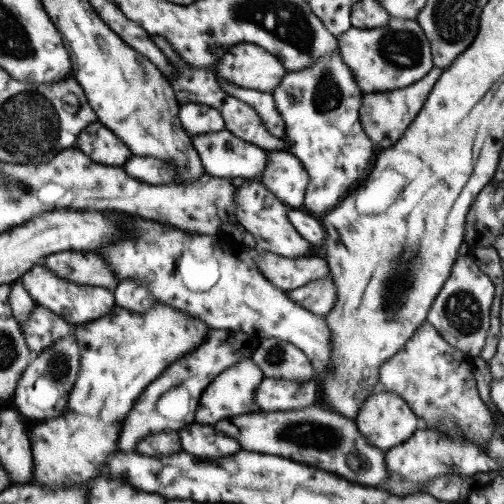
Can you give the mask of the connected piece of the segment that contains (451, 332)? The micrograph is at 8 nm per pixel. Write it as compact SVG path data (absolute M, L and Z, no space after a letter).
M467 253L455 260L450 276L428 311L427 321L437 328L450 345L474 358L479 356L486 344L494 295L494 283L478 268L470 253Z

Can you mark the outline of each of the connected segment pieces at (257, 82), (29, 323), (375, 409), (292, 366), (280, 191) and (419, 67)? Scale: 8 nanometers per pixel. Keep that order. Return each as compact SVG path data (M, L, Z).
M238 43L216 63L216 79L226 79L238 87L272 93L287 73L282 62L264 48Z
M36 305L21 327L26 344L34 355L38 355L54 341L74 334L74 326L66 323L58 314L45 306Z
M380 388L368 395L368 398L358 410L355 423L366 443L384 453L402 445L414 435L416 430L421 428L420 419L412 413L409 405L402 400L402 397Z
M274 337L257 342L251 359L262 369L265 377L298 381L316 378L305 353L295 344Z
M284 150L268 151L268 166L259 181L266 185L288 208L303 208L308 171L302 161Z
M390 17L388 24L374 28L350 27L337 37L339 54L350 68L363 93L401 89L418 82L435 65L422 27L415 20Z

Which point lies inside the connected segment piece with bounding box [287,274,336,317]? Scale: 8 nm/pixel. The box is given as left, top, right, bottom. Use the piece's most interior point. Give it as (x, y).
(318, 296)

